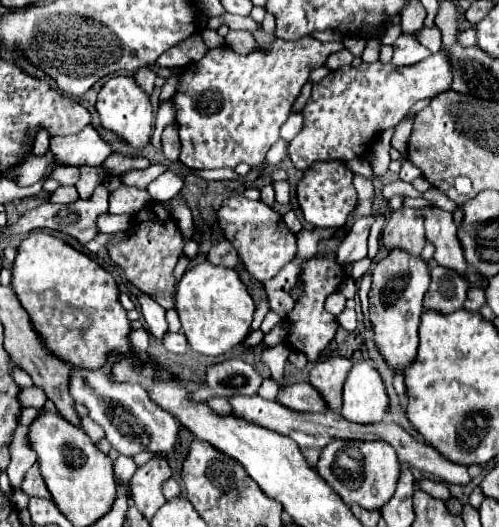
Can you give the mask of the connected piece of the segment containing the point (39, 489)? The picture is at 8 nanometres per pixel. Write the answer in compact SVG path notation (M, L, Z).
M34 464L34 466L28 470L28 474L26 474L24 482L22 482L22 492L24 492L24 494L28 494L28 496L36 496L36 498L52 500L52 496L48 494L48 488L46 488L46 484L44 484L42 476L40 476L38 464Z

